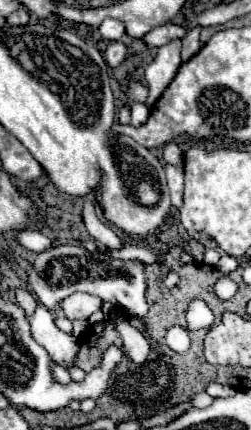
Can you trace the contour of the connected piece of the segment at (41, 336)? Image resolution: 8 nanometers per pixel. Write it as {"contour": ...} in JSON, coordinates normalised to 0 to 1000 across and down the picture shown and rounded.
{"contour":[[[167,707],[147,712],[127,735],[127,777],[175,809],[191,809],[207,837],[239,847],[279,870],[287,884],[335,879],[343,865],[311,856],[295,837],[319,814],[311,786],[223,763],[223,753],[207,749],[207,730]]]}

